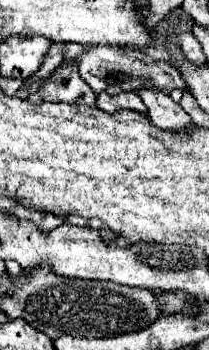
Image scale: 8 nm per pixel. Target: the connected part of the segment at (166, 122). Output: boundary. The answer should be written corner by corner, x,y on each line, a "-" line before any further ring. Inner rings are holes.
136,90
144,104
148,106
148,118
154,126
168,130
168,132
184,132
192,126
190,116
182,110
180,104
176,104
170,96
160,94
160,90

